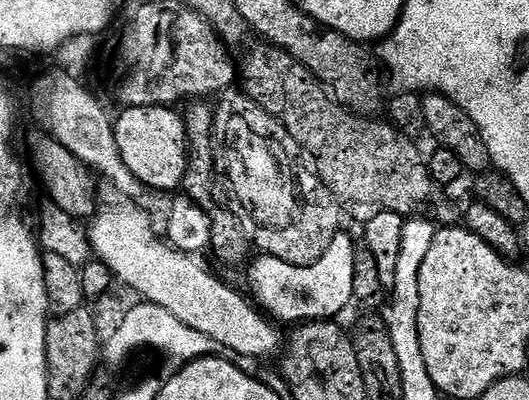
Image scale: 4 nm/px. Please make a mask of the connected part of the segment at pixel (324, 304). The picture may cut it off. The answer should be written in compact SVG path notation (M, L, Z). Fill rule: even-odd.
M339 231L323 257L312 266L294 266L273 255L259 254L248 269L251 298L275 322L302 325L337 318L336 315L353 302L356 250L356 243L346 231Z

